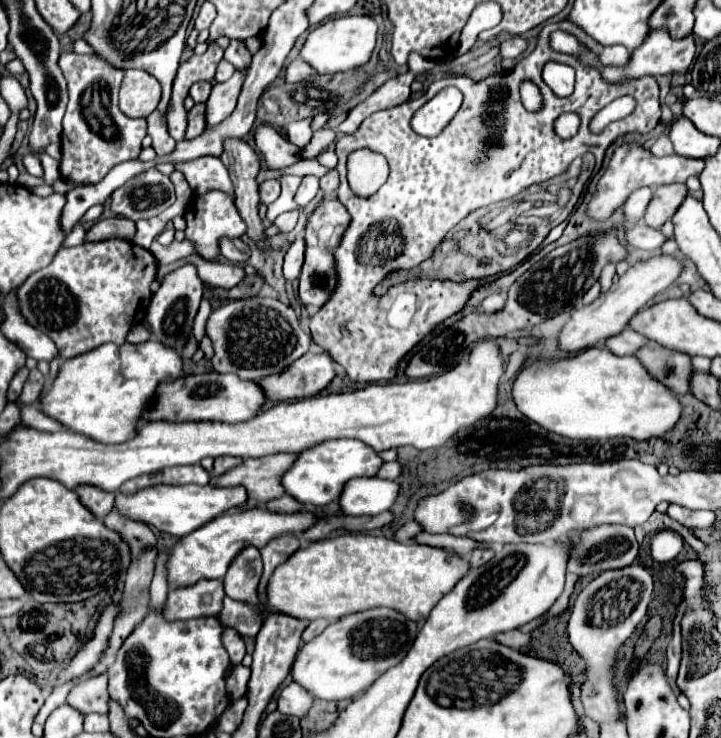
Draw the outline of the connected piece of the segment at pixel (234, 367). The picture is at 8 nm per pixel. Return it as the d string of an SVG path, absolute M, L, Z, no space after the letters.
M262 296L230 300L226 306L212 310L206 322L206 334L210 336L214 344L214 358L212 358L214 370L220 374L224 372L238 374L244 380L260 380L270 374L278 374L280 370L288 368L294 360L298 360L304 352L308 352L310 342L312 342L310 334L306 334L300 328L298 316L288 304L282 304L280 300L274 300L274 298L262 298Z

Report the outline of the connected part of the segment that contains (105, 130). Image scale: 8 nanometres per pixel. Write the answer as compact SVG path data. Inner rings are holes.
M66 52L60 56L60 68L68 82L70 102L64 116L62 132L62 162L60 172L66 180L94 184L112 170L112 166L134 160L140 154L146 136L144 118L128 118L118 108L118 90L122 84L122 70L106 64L98 56L80 56Z

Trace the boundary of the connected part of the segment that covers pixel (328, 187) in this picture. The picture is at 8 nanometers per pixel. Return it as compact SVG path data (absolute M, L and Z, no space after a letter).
M332 168L330 172L326 172L322 178L320 178L320 190L324 194L330 194L334 192L338 186L338 174L336 174L336 168Z

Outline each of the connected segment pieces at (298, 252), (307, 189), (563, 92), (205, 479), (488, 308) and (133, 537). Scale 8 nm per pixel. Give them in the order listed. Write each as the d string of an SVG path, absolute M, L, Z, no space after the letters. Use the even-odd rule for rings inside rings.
M298 238L294 240L294 244L288 248L284 256L284 278L290 282L296 280L300 276L302 262L304 262L304 240Z
M304 176L304 178L302 178L302 184L300 184L298 190L296 190L294 200L296 200L296 204L298 204L300 208L304 208L304 206L316 196L316 192L318 192L318 178L314 178L314 176Z
M548 62L544 66L544 82L556 96L568 96L574 92L574 68L560 62Z
M174 466L174 468L164 468L156 474L142 474L136 476L128 482L124 482L124 486L120 486L122 494L134 494L136 490L144 488L144 486L158 486L158 484L208 484L210 482L210 474L200 466Z
M494 294L494 296L490 296L490 298L486 298L486 300L482 302L482 312L486 312L486 314L496 314L496 312L500 312L500 310L504 308L504 304L506 304L506 296Z
M112 510L106 518L104 518L104 524L112 530L118 530L124 540L130 544L130 550L132 550L132 558L136 558L144 548L148 546L154 546L156 544L156 538L154 538L154 532L150 530L148 524L144 522L132 522L132 518L124 518L122 514L116 514L116 510Z

